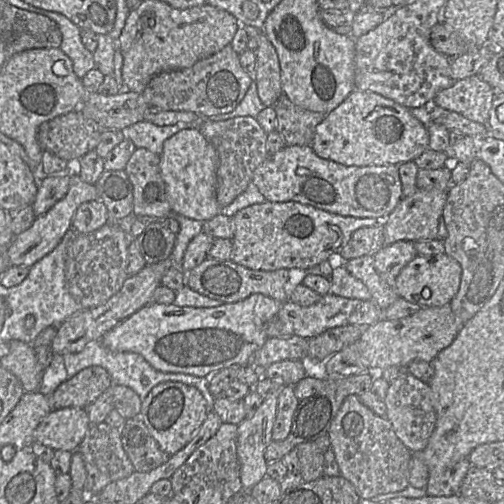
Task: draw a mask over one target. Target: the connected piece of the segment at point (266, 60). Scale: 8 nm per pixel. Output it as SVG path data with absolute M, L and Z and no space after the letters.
M241 23L240 27L243 27L249 37L255 37L258 42L258 47L254 51L256 54L254 82L262 104L265 107L273 107L283 95L280 81L280 65L276 50L263 30Z

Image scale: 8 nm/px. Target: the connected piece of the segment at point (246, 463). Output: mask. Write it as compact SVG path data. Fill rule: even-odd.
M277 382L274 391L271 392L261 405L256 410L251 418L245 418L238 424L238 438L237 438L237 456L240 464L240 478L242 483L242 490L250 491L250 489L266 477L267 461L264 453L267 446L272 442L272 428L276 417L278 395L281 388L285 384Z

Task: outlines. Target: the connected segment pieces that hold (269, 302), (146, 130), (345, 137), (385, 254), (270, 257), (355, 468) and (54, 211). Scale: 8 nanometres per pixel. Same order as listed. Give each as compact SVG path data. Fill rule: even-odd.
M252 294L234 303L215 307L180 307L151 302L100 339L115 352L142 355L156 370L207 377L231 366L249 365L252 355L268 338L266 324L278 313L282 302L263 294Z
M139 121L123 128L124 139L129 139L136 148L144 148L160 156L164 142L183 129L197 128L196 124L178 123L172 126L156 126L148 121Z
M354 89L317 125L311 147L318 157L348 167L398 166L427 151L429 135L409 109L377 93Z
M398 241L390 245L385 245L372 257L376 272L393 286L395 278L401 270L417 255L413 242Z
M297 202L254 204L233 216L235 224L230 260L256 271L312 268L323 261L336 258L336 266L346 261L338 259L339 252L352 234L363 227L382 226L381 220L340 216Z
M349 395L345 398L328 430L328 436L341 476L352 483L361 499L370 500L379 495L399 492L410 485L409 473L412 452L397 437L391 422L365 406L359 400L358 395Z
M69 173L69 189L67 193L45 213L37 215L29 228L14 235L12 242L8 245L9 265L31 267L54 249L66 231L72 228L72 217L78 206L96 199L99 199L99 197L95 185L84 182L77 173Z

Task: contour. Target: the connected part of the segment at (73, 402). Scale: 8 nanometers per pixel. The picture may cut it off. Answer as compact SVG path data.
M91 366L62 382L48 398L53 409L86 408L112 386L104 368Z

